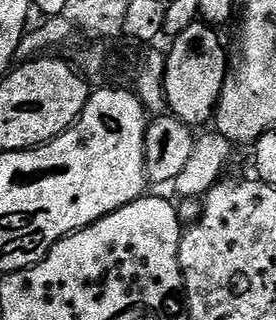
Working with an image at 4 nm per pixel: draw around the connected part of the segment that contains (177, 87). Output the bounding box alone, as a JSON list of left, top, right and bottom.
[162,21,228,129]

